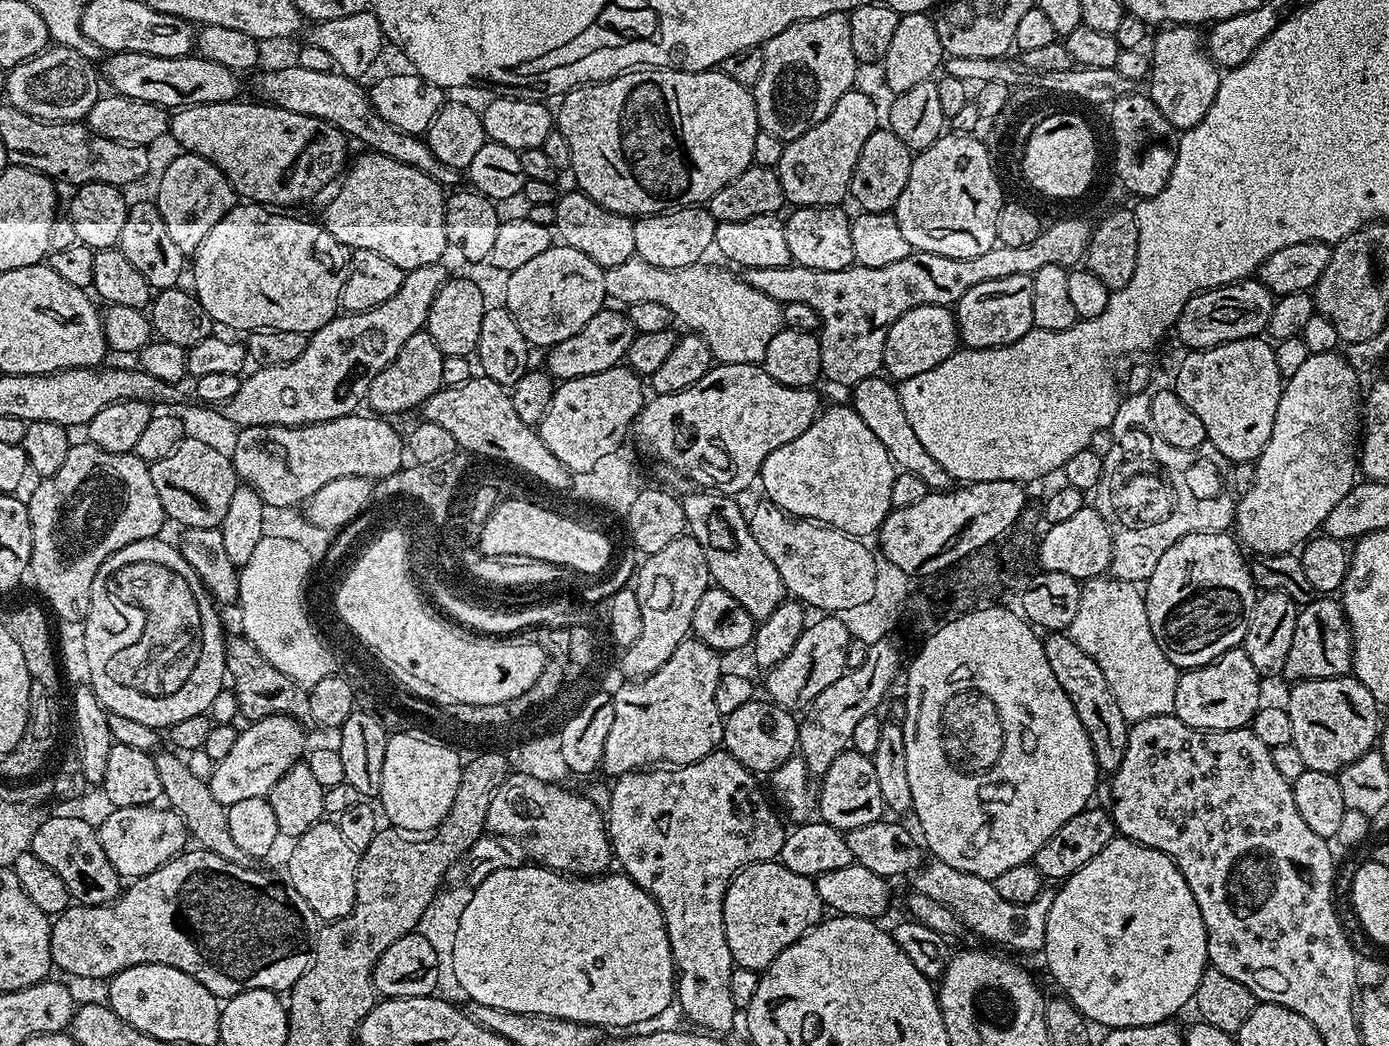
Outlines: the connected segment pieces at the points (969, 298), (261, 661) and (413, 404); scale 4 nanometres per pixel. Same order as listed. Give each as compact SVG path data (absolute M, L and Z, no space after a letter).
M1009 274L1006 278L990 278L990 282L978 282L978 286L962 294L962 298L954 305L954 311L960 344L965 348L997 348L1018 342L1022 334L1034 327L1034 282L1026 274Z
M229 635L224 641L224 671L231 692L236 696L236 707L239 715L245 716L245 721L261 720L267 716L289 716L301 722L311 721L308 689L295 684L290 677L282 674L255 648L248 637Z
M426 330L410 334L406 346L398 350L396 357L387 364L370 382L370 390L366 397L366 404L375 415L381 418L393 418L400 416L403 412L412 412L423 409L424 404L440 388L444 387L442 382L442 362L445 354L438 350L438 342L430 338Z

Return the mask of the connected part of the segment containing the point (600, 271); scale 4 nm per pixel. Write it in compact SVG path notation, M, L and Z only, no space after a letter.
M560 242L551 248L547 248L538 258L526 262L526 266L518 266L518 270L507 273L502 284L503 307L518 322L518 330L527 338L533 349L547 350L558 342L566 342L573 334L578 334L594 314L598 314L606 304L606 282L604 281L604 269L598 266L598 262L590 262L582 250L574 250L569 244Z

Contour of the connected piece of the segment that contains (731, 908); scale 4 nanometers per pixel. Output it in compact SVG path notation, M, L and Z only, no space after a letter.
M776 860L746 866L733 876L724 899L726 946L730 946L733 965L755 972L768 968L786 946L798 942L825 916L813 877L794 874L794 870Z

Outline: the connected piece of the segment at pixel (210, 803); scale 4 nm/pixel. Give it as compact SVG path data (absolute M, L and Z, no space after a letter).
M160 750L155 753L158 766L158 778L162 781L162 796L167 807L177 812L184 825L188 827L188 835L193 841L197 840L199 847L206 852L218 854L218 858L226 858L226 862L232 862L243 868L253 867L253 857L247 856L242 850L238 850L234 838L230 838L228 829L228 809L225 805L215 801L210 794L210 786L207 779L198 773L192 772L183 755L175 751Z

